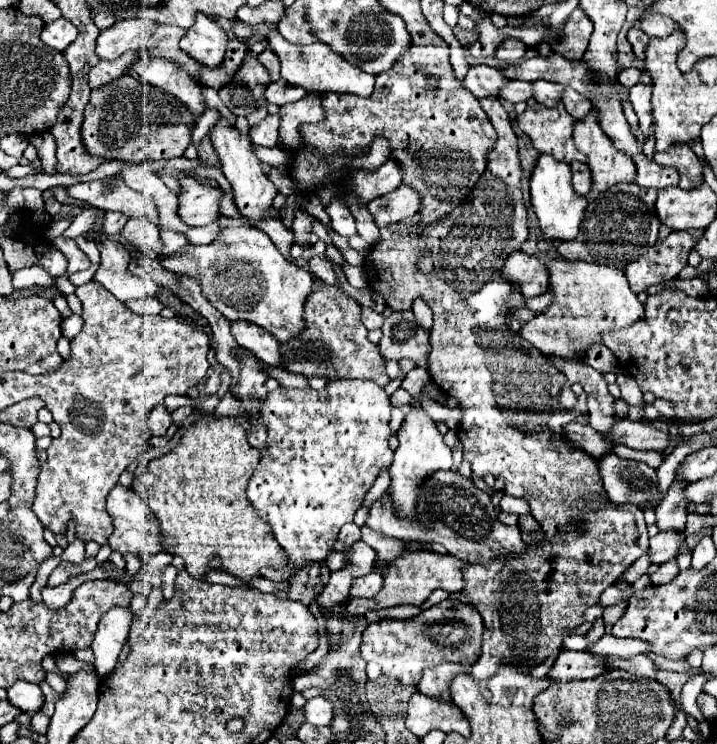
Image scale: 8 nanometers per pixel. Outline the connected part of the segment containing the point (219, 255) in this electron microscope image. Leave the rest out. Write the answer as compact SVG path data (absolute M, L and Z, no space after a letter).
M223 215L217 221L223 231L211 245L185 245L177 253L161 259L161 265L177 275L197 277L203 295L229 319L253 321L267 329L279 343L293 341L305 329L303 305L311 291L313 275L287 261L261 229L231 221Z

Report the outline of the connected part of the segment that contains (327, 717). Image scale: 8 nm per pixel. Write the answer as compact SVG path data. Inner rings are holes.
M322 695L307 699L307 703L303 705L305 717L309 723L313 725L329 725L333 719L333 704L329 699Z

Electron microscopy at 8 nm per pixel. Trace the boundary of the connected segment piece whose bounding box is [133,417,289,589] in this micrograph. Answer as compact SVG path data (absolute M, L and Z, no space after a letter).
M205 417L197 423L193 423L185 435L181 437L179 445L159 457L153 459L147 465L139 465L133 479L133 491L149 503L151 511L155 513L159 521L159 535L163 549L171 555L179 555L185 561L185 567L191 577L205 581L205 575L211 571L211 561L217 559L229 575L237 577L241 581L241 587L249 589L251 581L255 577L261 577L263 567L283 569L289 565L289 557L279 547L279 543L273 539L269 525L265 521L259 521L253 507L249 505L245 497L247 483L259 463L261 455L257 449L253 449L247 443L245 429L233 419L233 417Z

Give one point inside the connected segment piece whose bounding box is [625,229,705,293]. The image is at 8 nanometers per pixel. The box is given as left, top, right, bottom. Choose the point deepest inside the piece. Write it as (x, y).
(662, 262)

